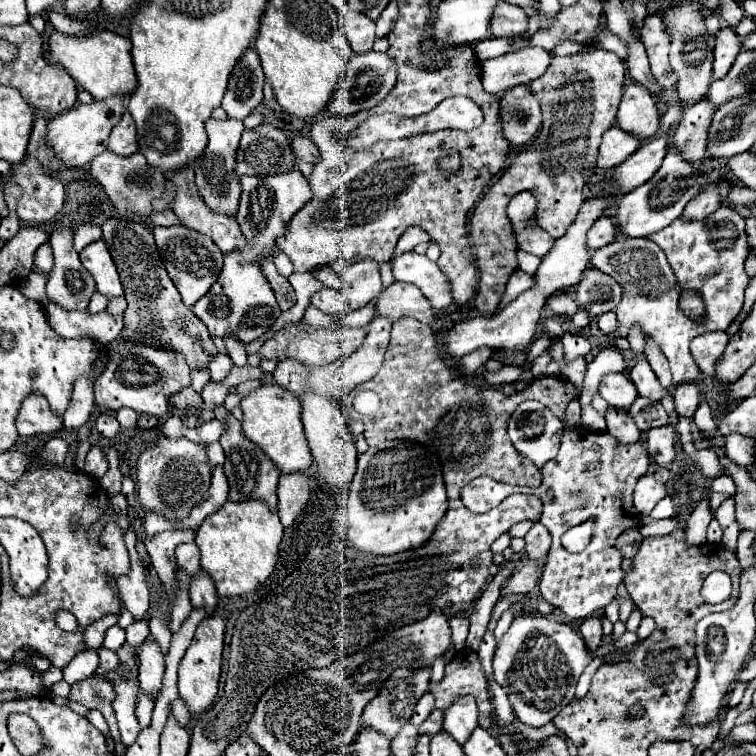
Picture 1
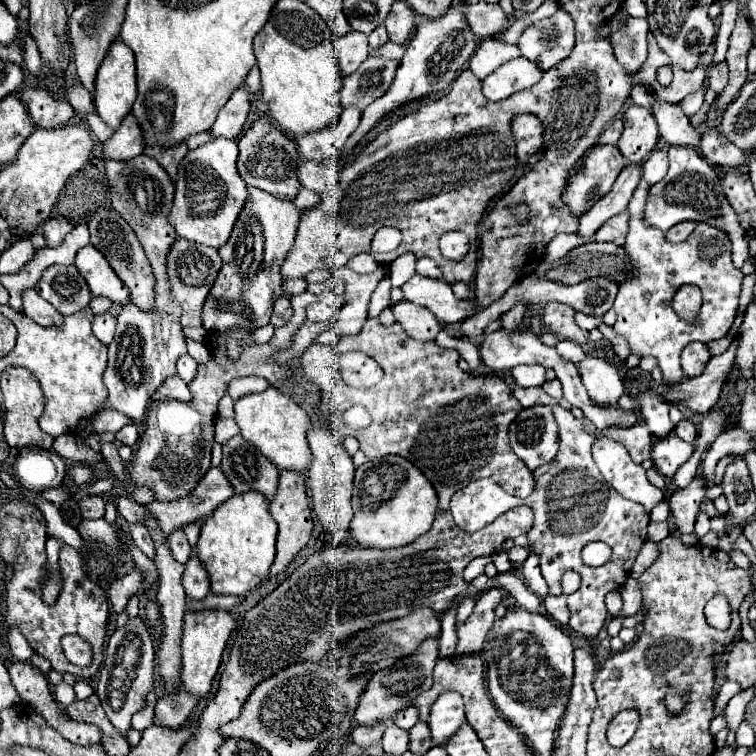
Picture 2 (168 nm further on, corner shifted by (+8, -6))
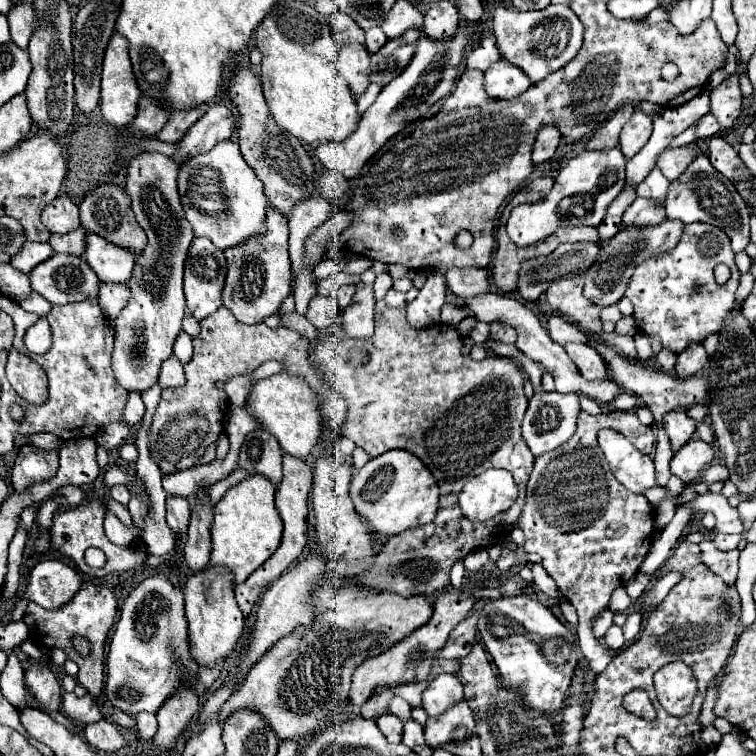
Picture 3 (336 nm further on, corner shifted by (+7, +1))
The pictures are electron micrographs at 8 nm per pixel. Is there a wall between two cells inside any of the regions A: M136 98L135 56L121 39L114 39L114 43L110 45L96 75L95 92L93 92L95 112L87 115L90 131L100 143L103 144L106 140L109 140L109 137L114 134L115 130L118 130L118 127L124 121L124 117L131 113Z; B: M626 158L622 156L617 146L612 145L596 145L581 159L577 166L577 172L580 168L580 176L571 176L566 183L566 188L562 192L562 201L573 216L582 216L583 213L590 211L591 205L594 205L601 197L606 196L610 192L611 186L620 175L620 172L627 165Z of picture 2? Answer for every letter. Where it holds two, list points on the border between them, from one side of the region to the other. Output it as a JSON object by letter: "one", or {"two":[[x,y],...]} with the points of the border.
{"A":{"two":[[95,111],[104,122],[114,130]]},"B":"one"}

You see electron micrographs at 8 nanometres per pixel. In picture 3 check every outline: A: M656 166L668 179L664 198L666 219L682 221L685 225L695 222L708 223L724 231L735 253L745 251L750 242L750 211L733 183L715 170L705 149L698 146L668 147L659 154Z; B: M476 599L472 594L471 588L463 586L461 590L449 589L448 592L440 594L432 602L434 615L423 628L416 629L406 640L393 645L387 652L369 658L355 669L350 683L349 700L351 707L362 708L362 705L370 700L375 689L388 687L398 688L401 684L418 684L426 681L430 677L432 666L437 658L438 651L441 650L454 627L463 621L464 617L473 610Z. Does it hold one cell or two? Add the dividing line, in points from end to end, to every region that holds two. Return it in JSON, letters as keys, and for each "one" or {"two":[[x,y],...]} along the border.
{"A":{"two":[[694,147],[695,155],[679,176],[669,182]]},"B":"one"}

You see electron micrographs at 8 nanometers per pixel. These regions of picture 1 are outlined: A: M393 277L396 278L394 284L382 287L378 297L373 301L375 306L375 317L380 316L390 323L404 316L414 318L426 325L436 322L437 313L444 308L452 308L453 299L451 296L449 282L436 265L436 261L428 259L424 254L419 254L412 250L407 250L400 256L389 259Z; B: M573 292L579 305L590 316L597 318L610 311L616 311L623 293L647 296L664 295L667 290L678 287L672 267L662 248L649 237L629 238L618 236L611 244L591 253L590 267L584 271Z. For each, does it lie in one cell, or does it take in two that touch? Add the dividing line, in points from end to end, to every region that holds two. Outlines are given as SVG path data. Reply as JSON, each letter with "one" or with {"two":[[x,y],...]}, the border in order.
{"A":{"two":[[397,281],[412,283],[437,312]]},"B":{"two":[[590,266],[596,267],[610,275],[619,284],[623,292]]}}

